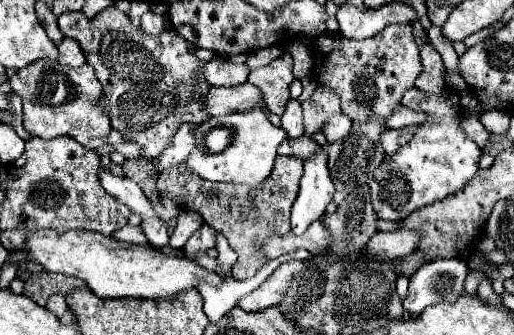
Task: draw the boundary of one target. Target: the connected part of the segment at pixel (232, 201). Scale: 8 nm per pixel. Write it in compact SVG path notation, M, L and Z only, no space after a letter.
M277 156L269 180L265 180L265 184L259 184L257 188L247 188L243 184L213 184L209 180L201 180L181 164L175 168L167 168L159 174L157 190L161 198L171 198L181 210L199 212L205 224L221 232L229 240L229 246L239 254L239 260L233 268L233 276L249 278L267 262L261 256L263 240L271 234L285 236L291 232L289 216L291 206L299 192L301 174L303 174L301 160Z

